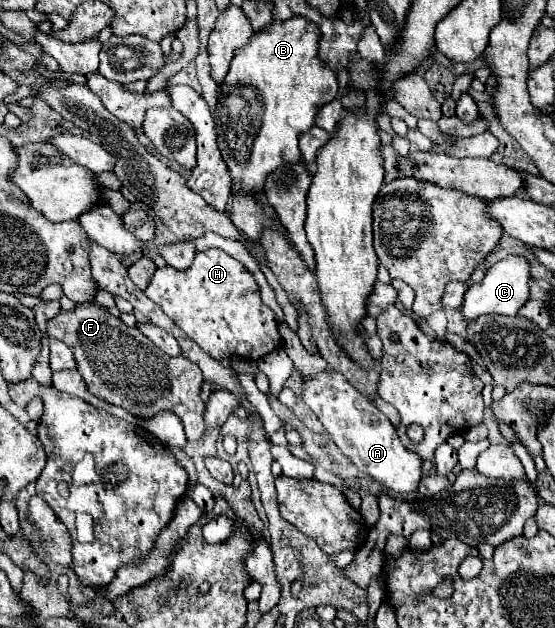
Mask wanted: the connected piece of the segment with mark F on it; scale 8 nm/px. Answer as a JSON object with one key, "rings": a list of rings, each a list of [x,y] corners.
{"rings":[[[97,304],[61,310],[47,324],[47,338],[57,338],[71,348],[77,366],[81,366],[77,372],[97,398],[121,406],[137,418],[153,418],[169,410],[183,422],[189,442],[203,438],[203,374],[199,366],[185,356],[167,356],[137,328],[125,326],[117,316],[109,314],[107,308]]]}

